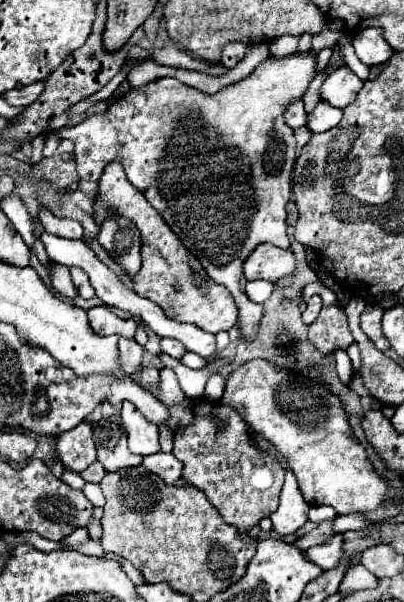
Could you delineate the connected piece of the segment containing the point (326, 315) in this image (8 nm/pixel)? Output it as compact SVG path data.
M324 306L320 316L310 324L308 338L326 356L334 354L336 350L346 350L350 344L354 344L344 308Z

